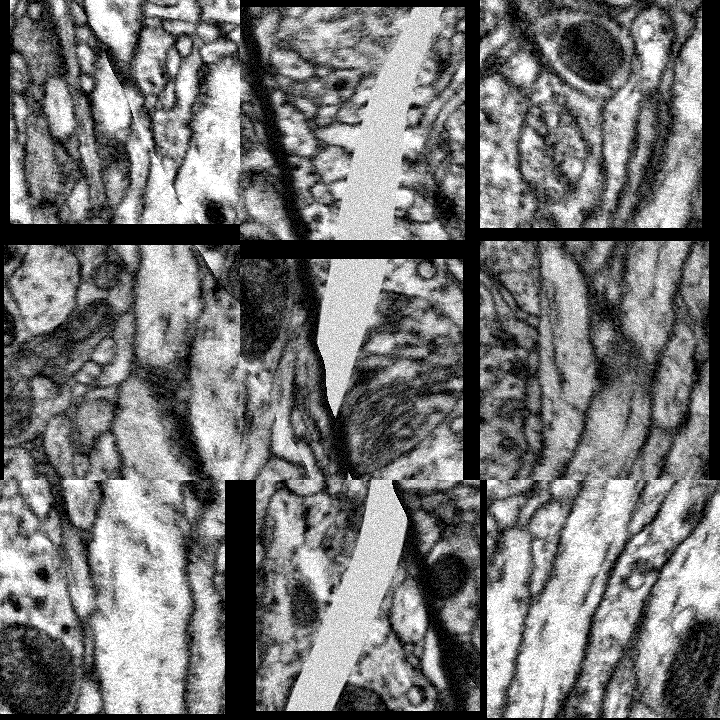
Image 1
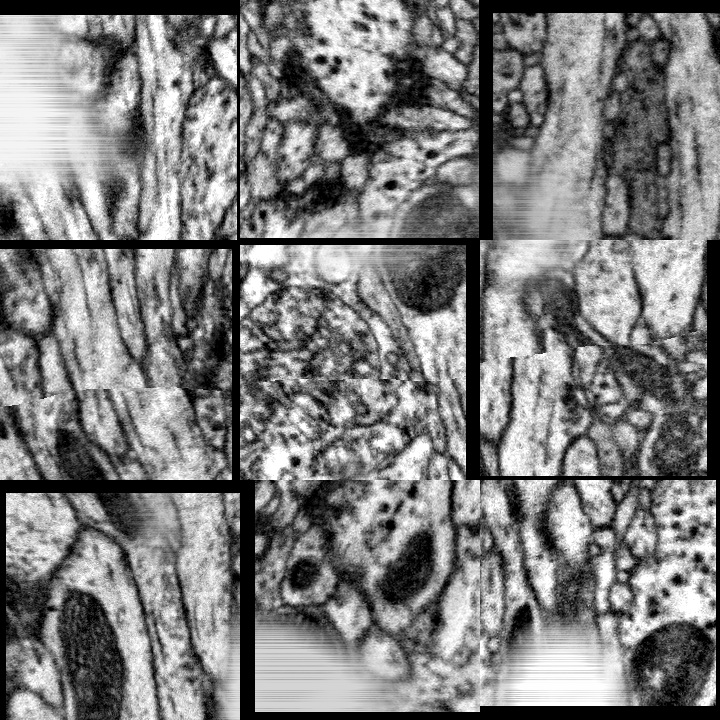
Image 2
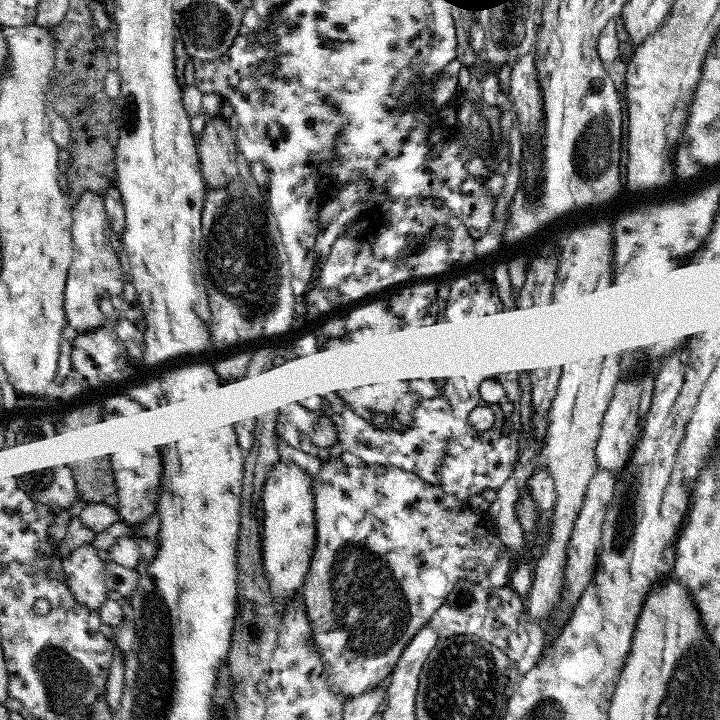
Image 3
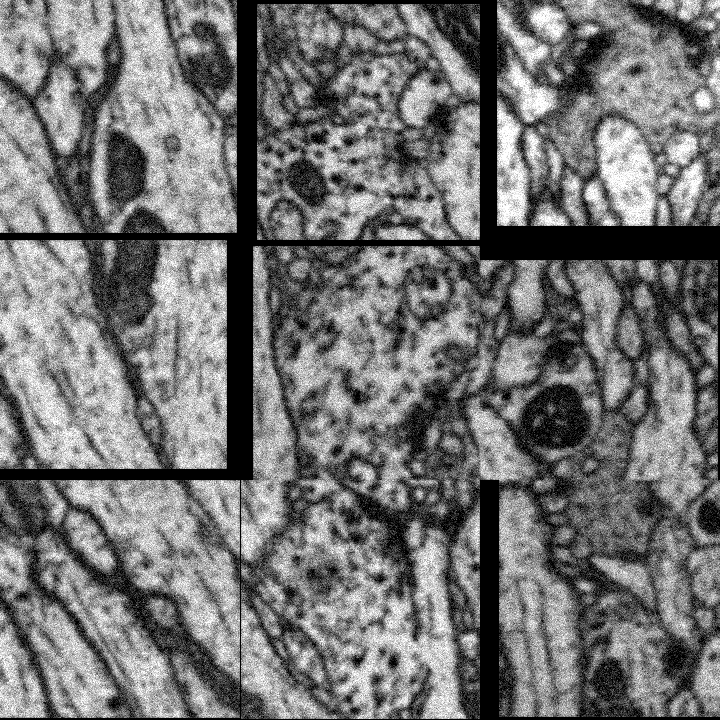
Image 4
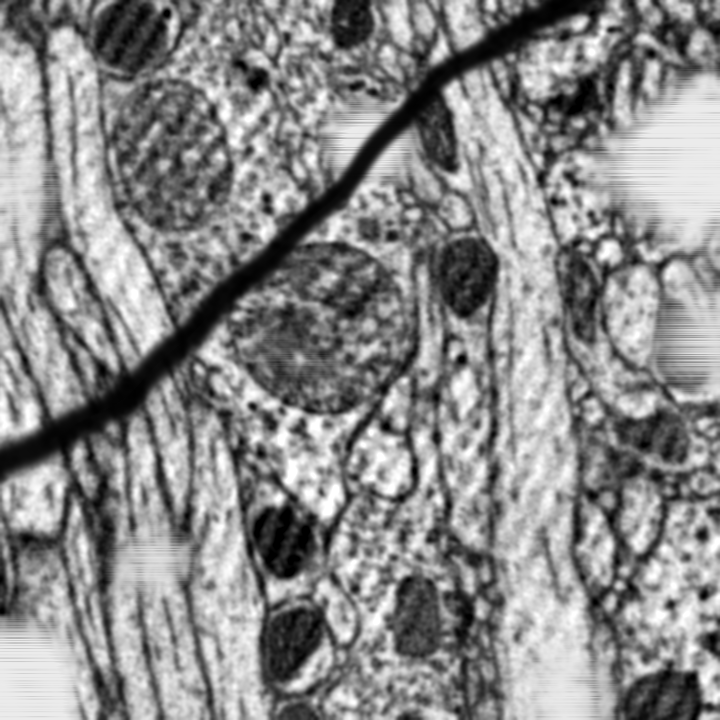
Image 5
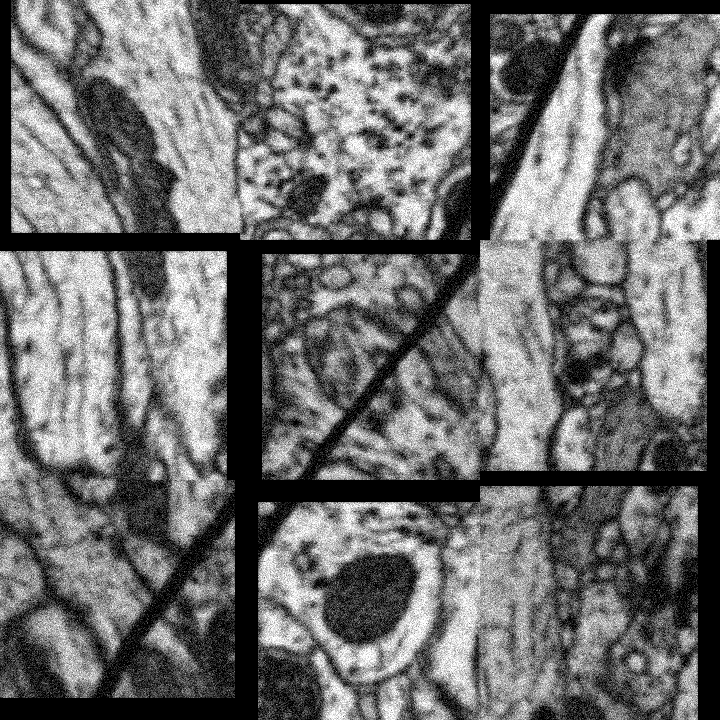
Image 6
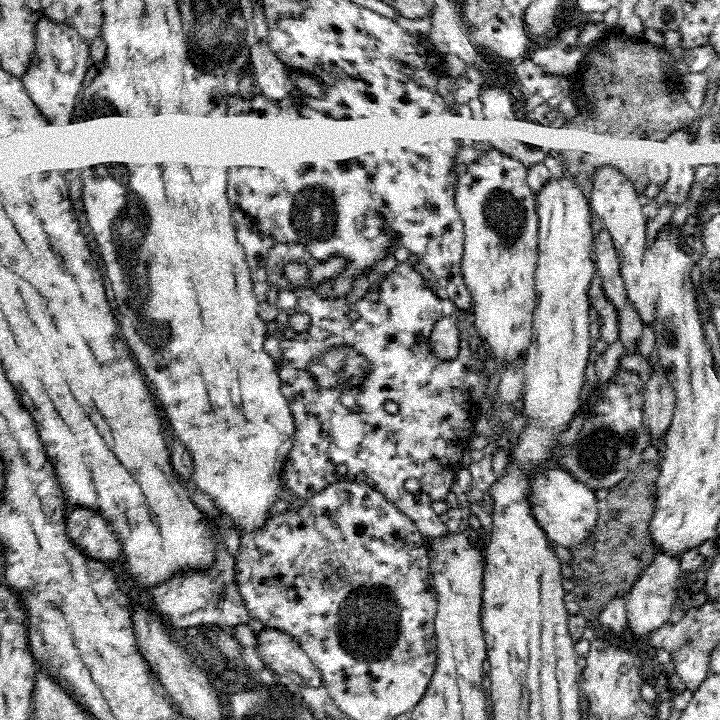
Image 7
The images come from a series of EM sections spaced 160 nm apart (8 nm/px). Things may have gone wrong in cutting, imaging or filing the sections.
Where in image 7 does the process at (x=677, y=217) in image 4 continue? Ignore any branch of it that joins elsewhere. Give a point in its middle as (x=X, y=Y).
(x=675, y=190)

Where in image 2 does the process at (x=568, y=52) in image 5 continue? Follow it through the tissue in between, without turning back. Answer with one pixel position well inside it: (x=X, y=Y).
(x=534, y=83)

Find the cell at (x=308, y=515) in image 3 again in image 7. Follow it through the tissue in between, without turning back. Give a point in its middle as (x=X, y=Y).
(x=453, y=716)

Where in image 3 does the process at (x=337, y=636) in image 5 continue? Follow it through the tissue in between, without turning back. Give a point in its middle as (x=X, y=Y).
(x=361, y=708)

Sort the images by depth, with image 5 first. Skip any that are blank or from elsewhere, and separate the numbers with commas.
5, 1, 2, 3, 6, 7, 4

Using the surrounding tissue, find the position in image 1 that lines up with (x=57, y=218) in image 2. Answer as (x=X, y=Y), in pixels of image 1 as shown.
(x=656, y=213)

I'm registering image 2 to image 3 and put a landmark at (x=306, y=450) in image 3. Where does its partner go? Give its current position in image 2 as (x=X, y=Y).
(x=435, y=449)

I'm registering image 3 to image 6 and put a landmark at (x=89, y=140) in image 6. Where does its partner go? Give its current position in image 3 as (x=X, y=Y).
(x=638, y=165)

